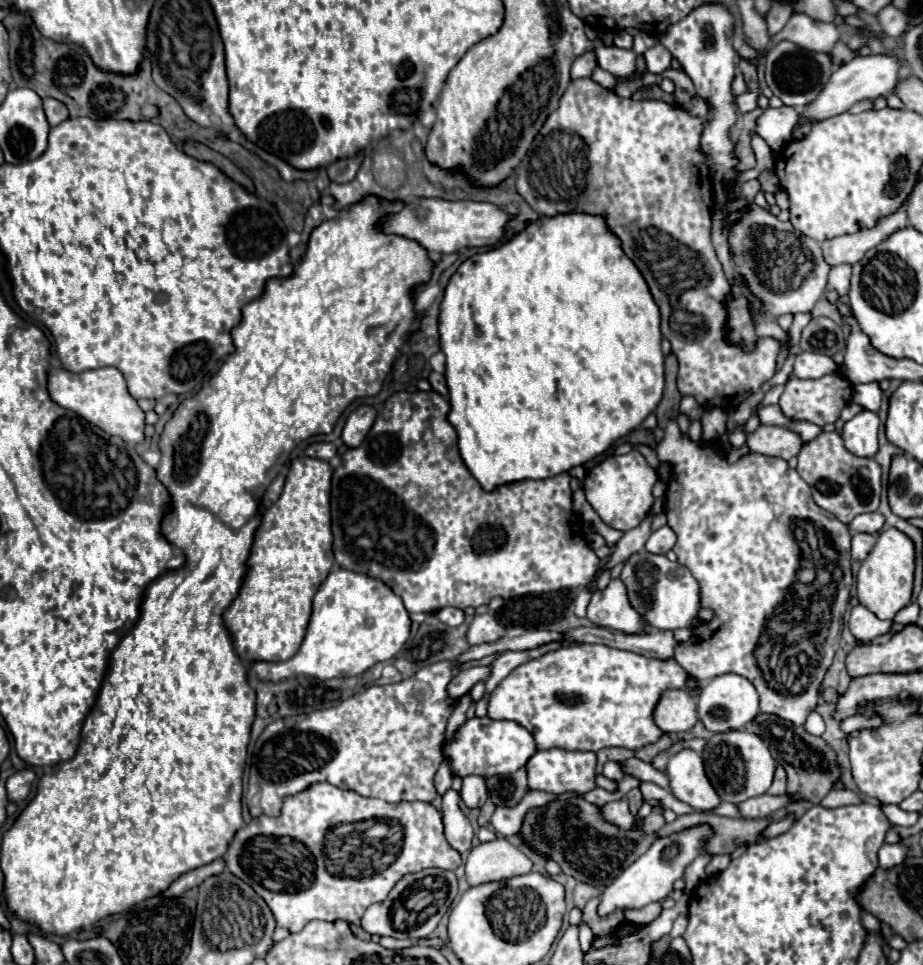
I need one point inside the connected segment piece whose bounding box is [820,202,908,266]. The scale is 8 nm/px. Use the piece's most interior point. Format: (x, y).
(845, 249)

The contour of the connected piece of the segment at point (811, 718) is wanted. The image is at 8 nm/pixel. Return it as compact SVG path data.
M815 711L809 714L804 727L807 732L815 736L821 736L826 728L823 718Z

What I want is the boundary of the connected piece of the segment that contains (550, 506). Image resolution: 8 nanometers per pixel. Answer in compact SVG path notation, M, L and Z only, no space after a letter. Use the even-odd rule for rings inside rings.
M396 392L392 394L386 404L382 414L376 418L374 426L370 428L368 436L358 448L348 448L342 458L340 466L334 468L332 476L332 498L330 498L330 508L332 508L332 534L334 534L334 558L338 566L368 574L372 578L382 580L390 590L400 596L406 604L406 610L410 614L414 612L426 612L434 614L446 606L454 608L478 608L482 604L488 604L494 596L500 596L504 600L524 596L524 594L542 594L542 592L556 592L556 590L578 590L588 586L592 576L596 574L600 566L600 558L594 554L594 550L586 544L584 532L582 532L582 520L576 516L572 510L572 488L570 488L570 474L562 472L552 478L544 480L522 480L522 482L512 482L504 486L496 486L492 492L486 492L480 488L476 478L470 474L466 464L460 458L460 452L456 448L456 430L448 422L448 412L450 404L444 400L438 392Z

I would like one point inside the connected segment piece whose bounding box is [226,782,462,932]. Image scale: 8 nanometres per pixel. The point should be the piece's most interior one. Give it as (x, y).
(282, 858)

